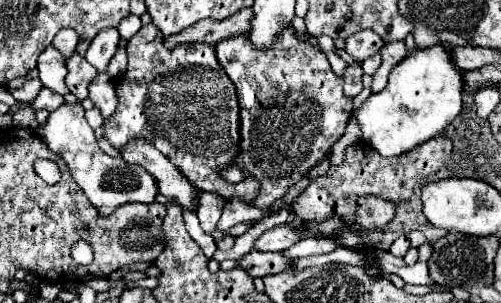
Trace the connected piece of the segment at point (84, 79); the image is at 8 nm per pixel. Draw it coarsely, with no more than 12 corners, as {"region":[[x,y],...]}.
{"region":[[85,57],[67,59],[65,83],[83,101],[97,69]]}

